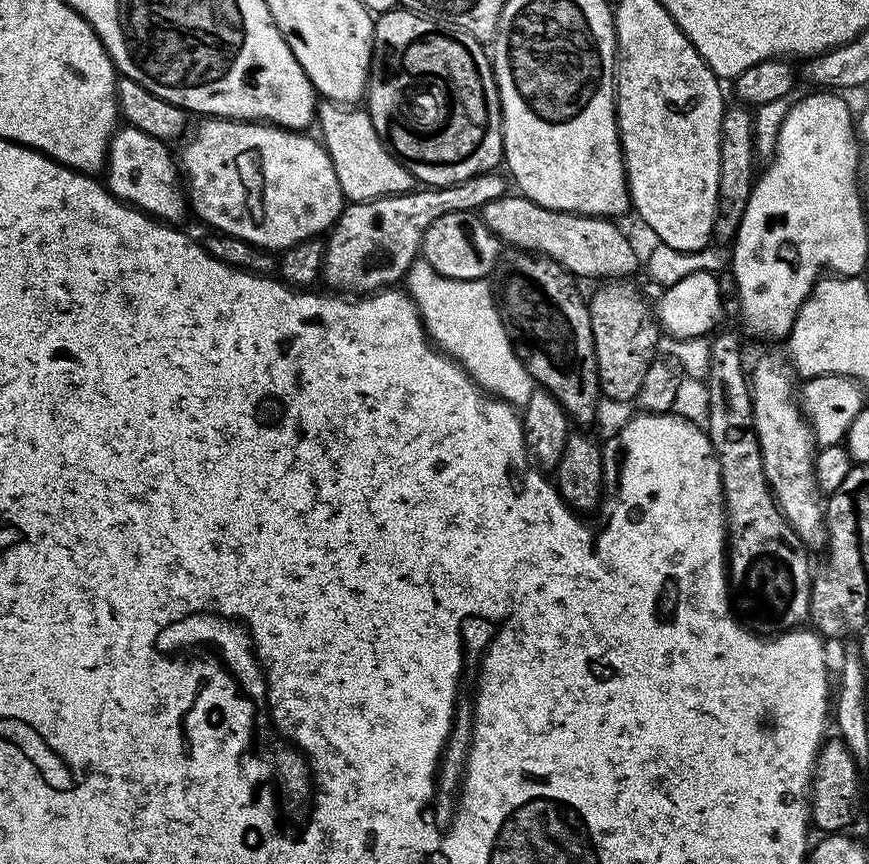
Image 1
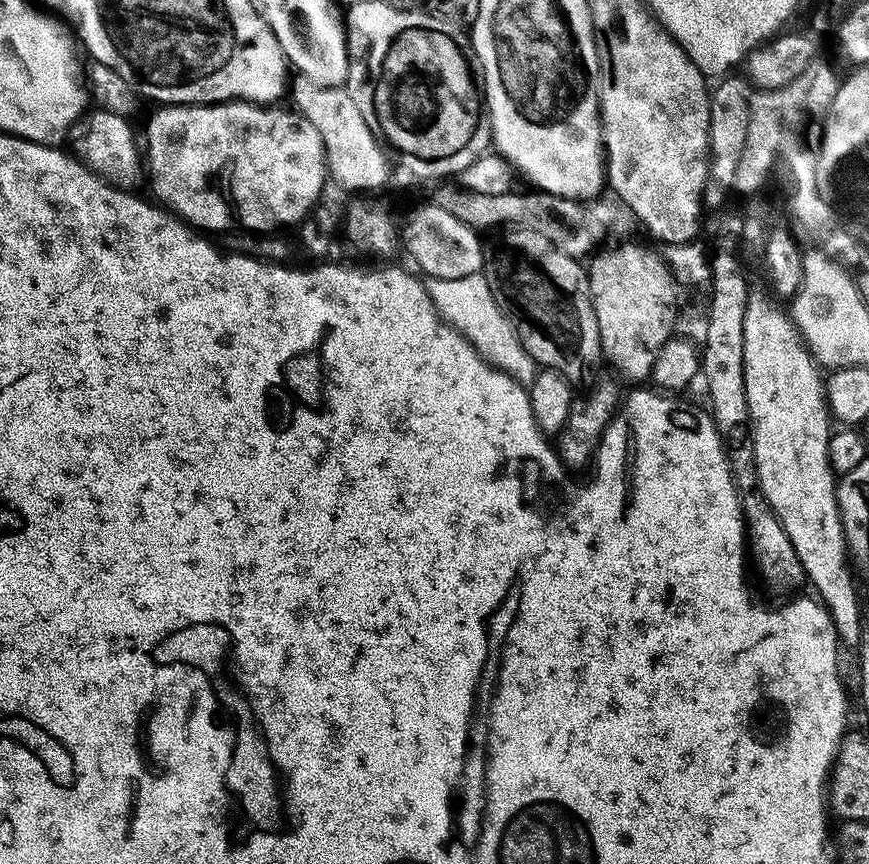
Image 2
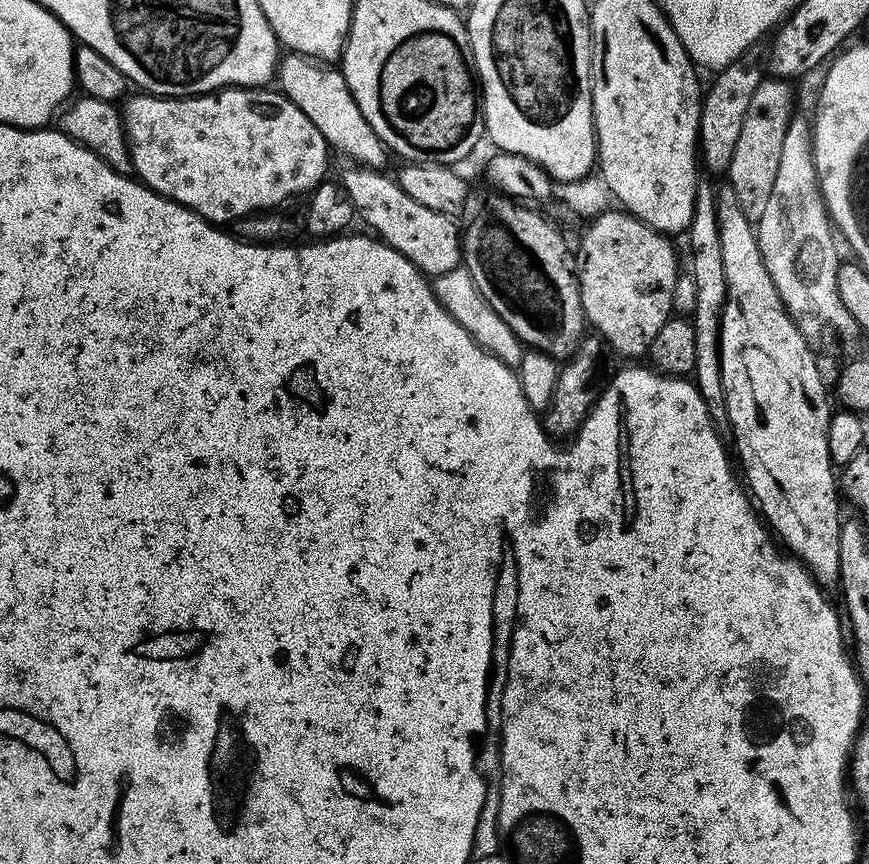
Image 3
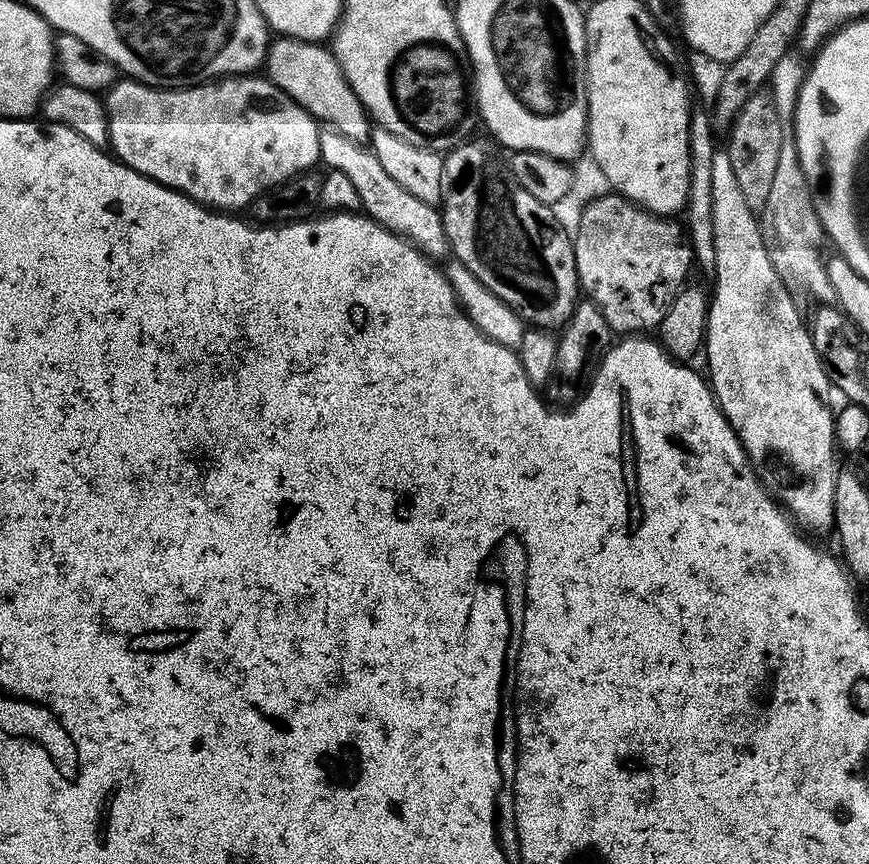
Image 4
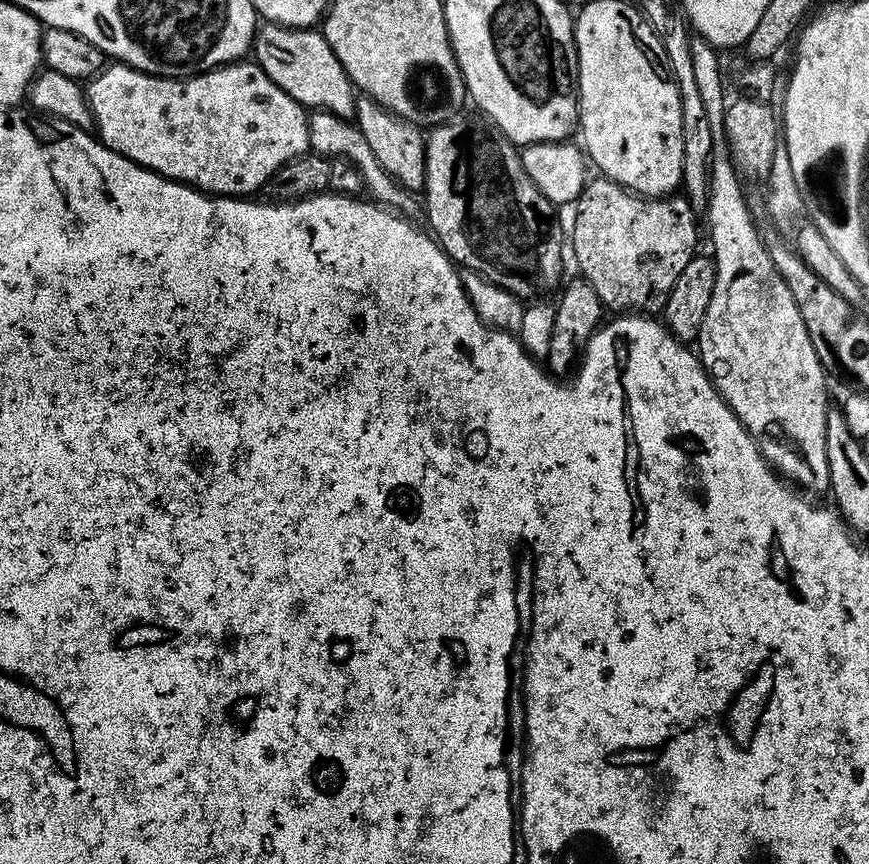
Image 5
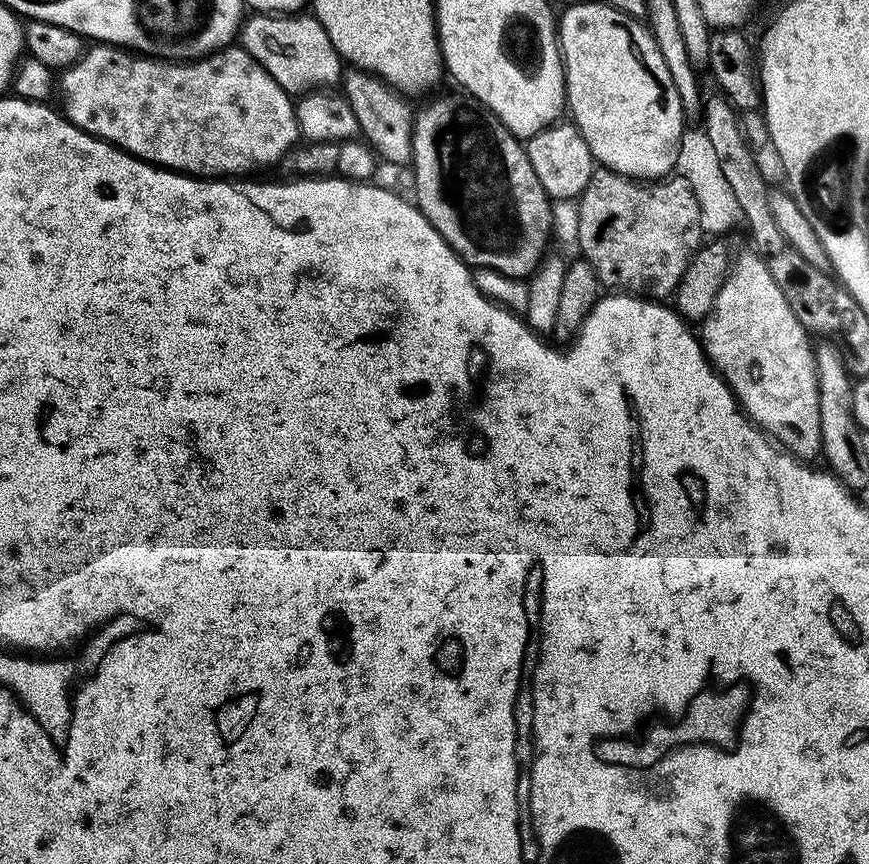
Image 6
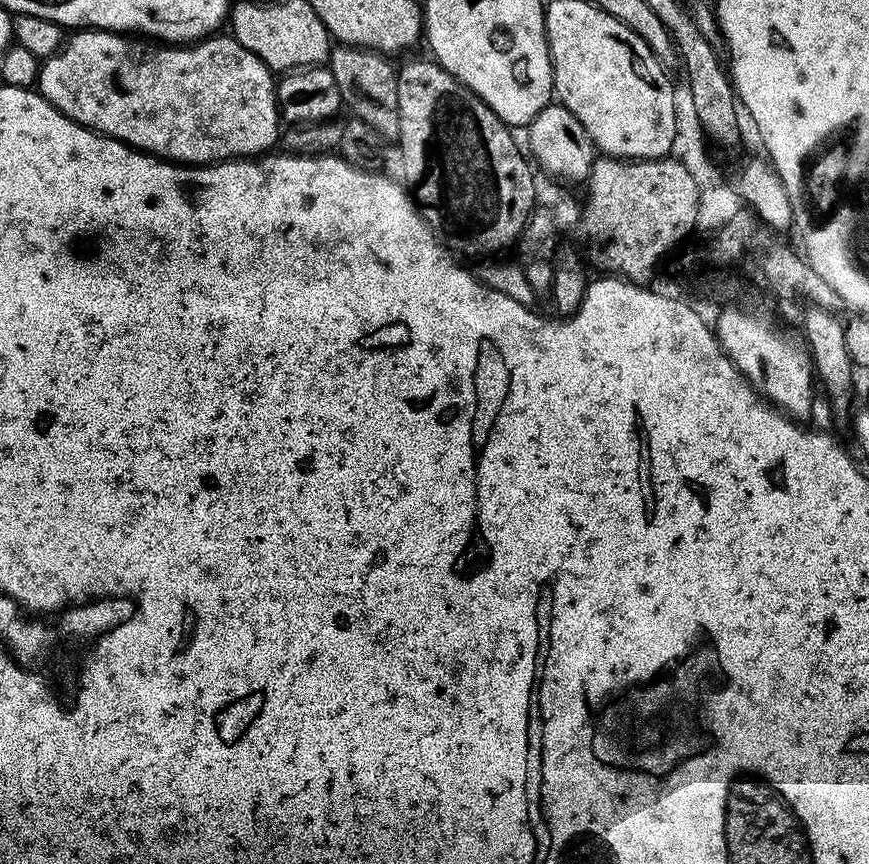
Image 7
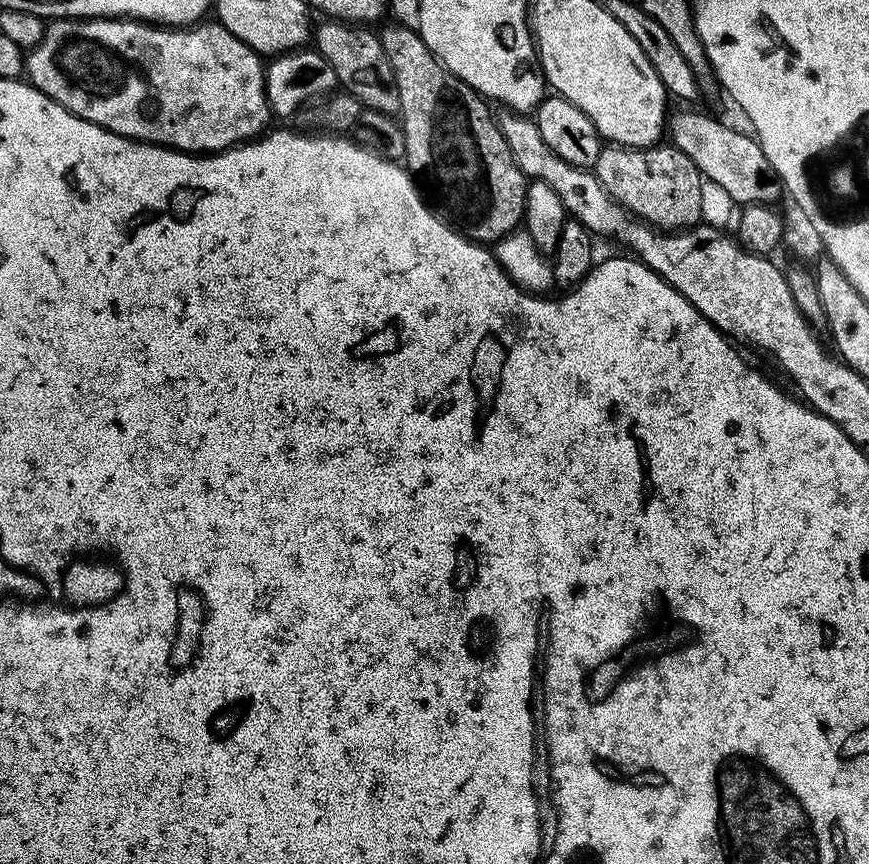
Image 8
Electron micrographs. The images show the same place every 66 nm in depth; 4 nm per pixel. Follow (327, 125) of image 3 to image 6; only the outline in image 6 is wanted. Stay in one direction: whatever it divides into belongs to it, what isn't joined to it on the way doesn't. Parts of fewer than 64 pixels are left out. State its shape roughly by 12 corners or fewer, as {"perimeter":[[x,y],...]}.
{"perimeter":[[252,14],[239,47],[289,94],[328,90],[342,61],[315,15]]}

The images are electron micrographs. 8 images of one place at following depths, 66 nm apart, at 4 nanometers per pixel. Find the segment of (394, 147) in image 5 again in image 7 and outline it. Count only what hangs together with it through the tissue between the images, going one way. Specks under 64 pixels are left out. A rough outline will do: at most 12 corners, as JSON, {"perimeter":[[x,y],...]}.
{"perimeter":[[333,47],[355,119],[399,137],[398,72],[370,48]]}

